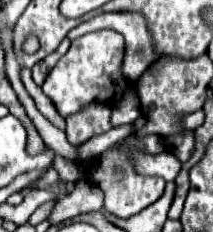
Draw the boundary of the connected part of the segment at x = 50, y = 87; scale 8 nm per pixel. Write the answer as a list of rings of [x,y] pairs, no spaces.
[[[98,30],[72,40],[70,50],[58,60],[42,84],[44,94],[54,102],[62,118],[82,112],[92,102],[114,104],[131,86],[122,74],[124,38],[114,30]]]

